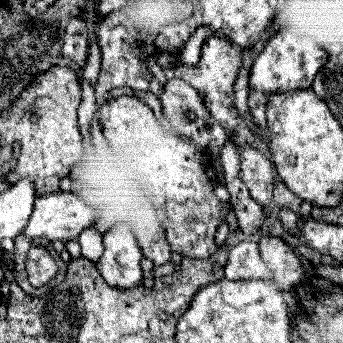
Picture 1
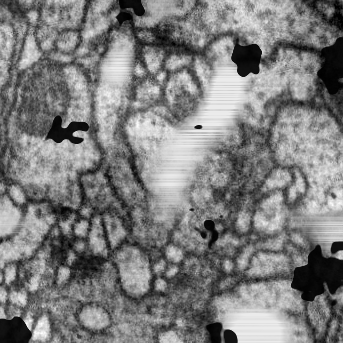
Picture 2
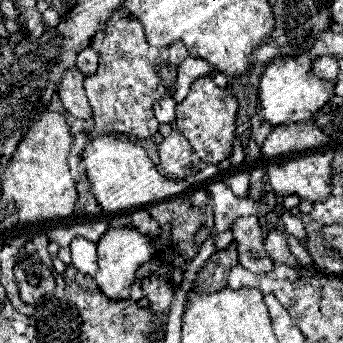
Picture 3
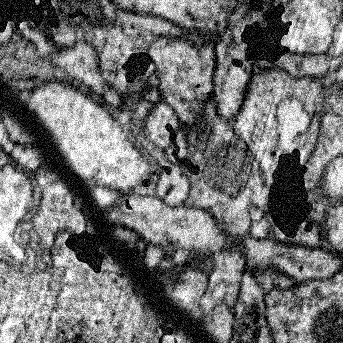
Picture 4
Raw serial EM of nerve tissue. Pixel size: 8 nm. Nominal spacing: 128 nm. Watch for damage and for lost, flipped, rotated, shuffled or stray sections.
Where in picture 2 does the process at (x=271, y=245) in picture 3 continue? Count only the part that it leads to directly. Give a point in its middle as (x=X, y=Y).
(x=264, y=265)

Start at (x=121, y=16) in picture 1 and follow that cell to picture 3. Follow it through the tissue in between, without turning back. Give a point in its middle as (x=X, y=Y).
(x=122, y=95)

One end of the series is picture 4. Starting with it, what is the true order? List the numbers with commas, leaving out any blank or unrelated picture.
4, 3, 1, 2

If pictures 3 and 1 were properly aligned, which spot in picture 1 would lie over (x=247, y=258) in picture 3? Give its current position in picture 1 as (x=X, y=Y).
(x=251, y=246)

